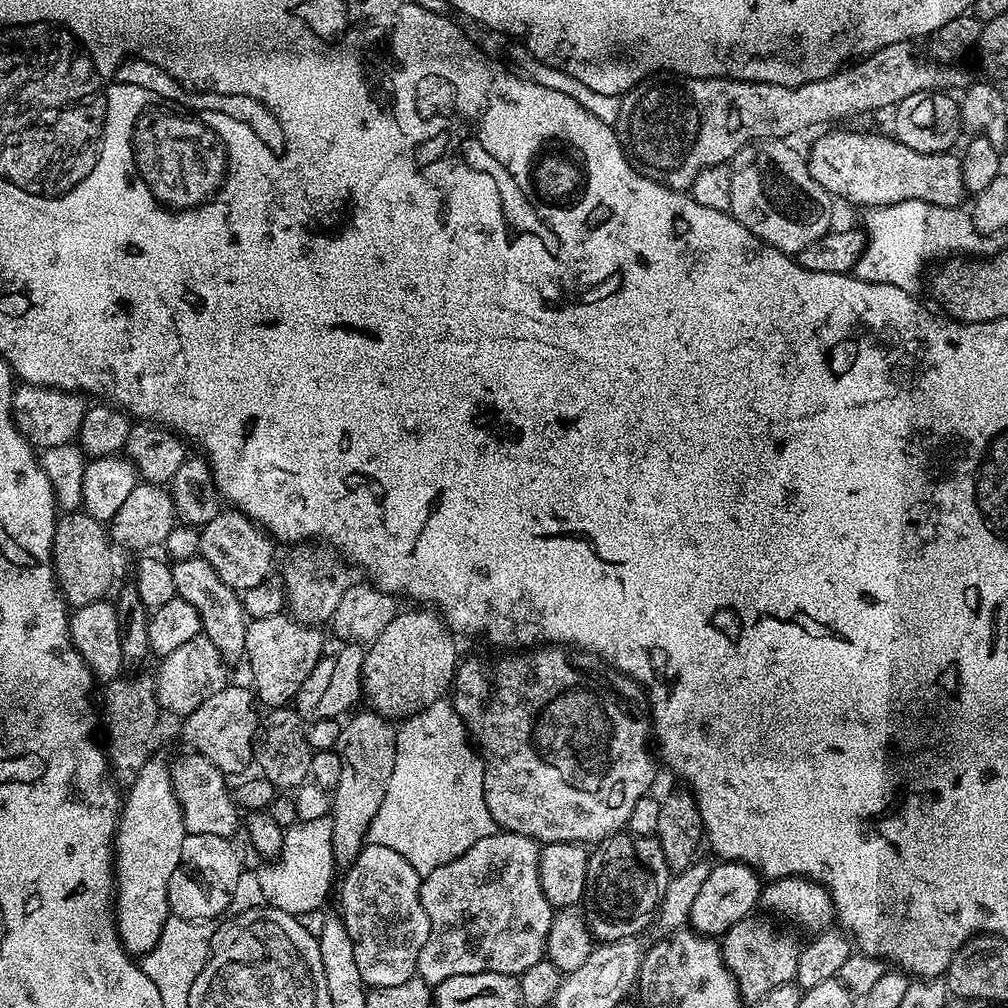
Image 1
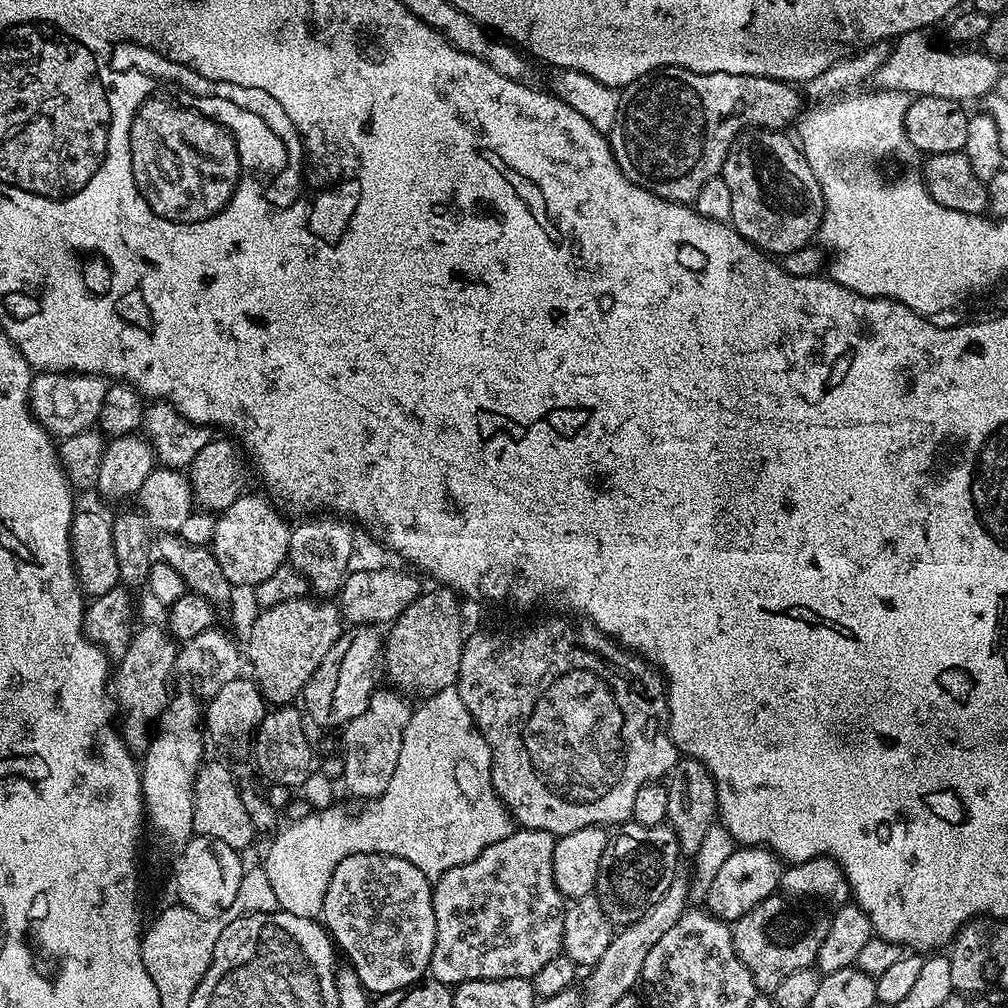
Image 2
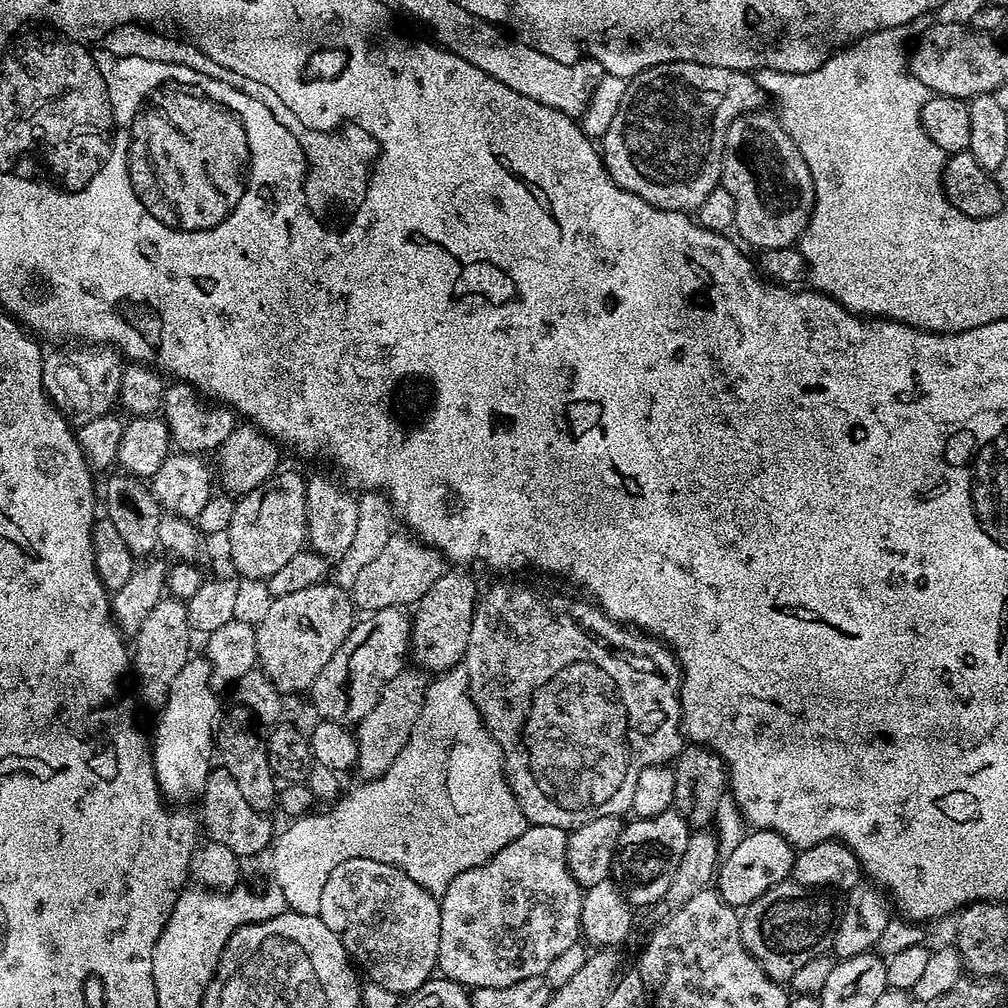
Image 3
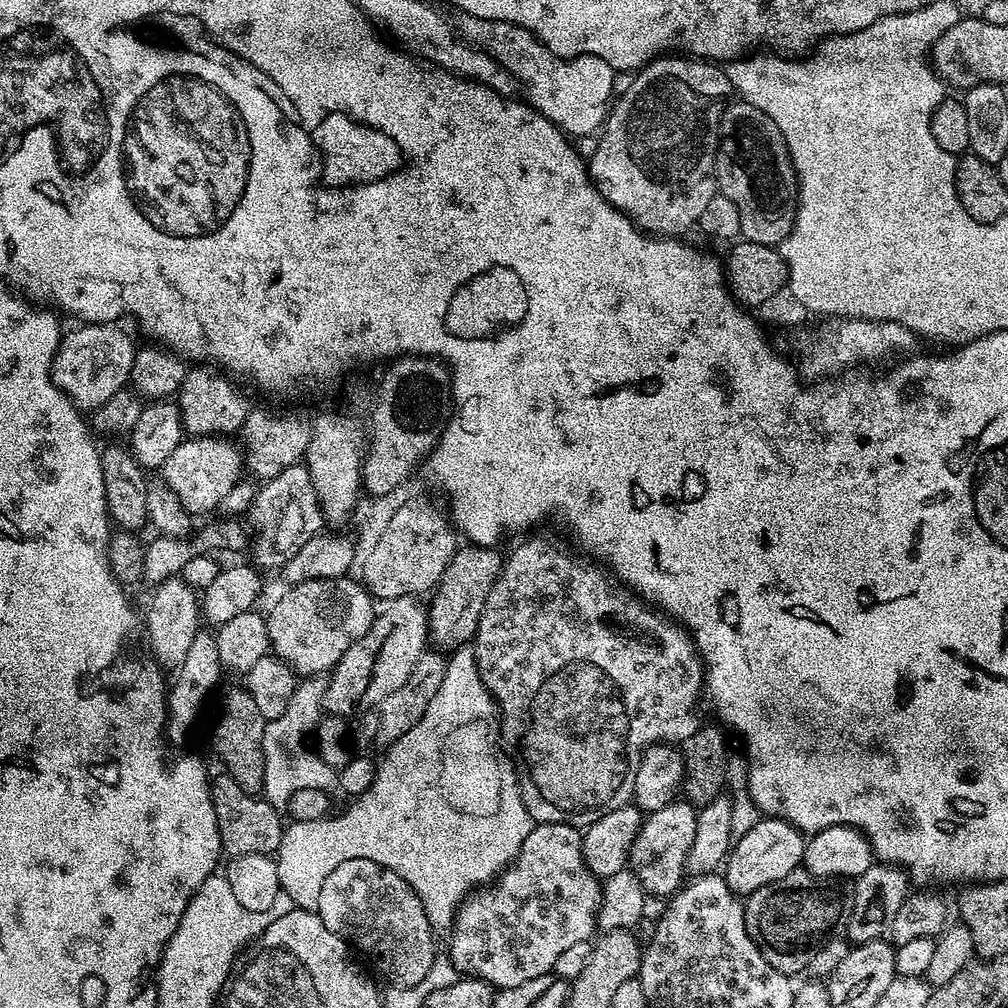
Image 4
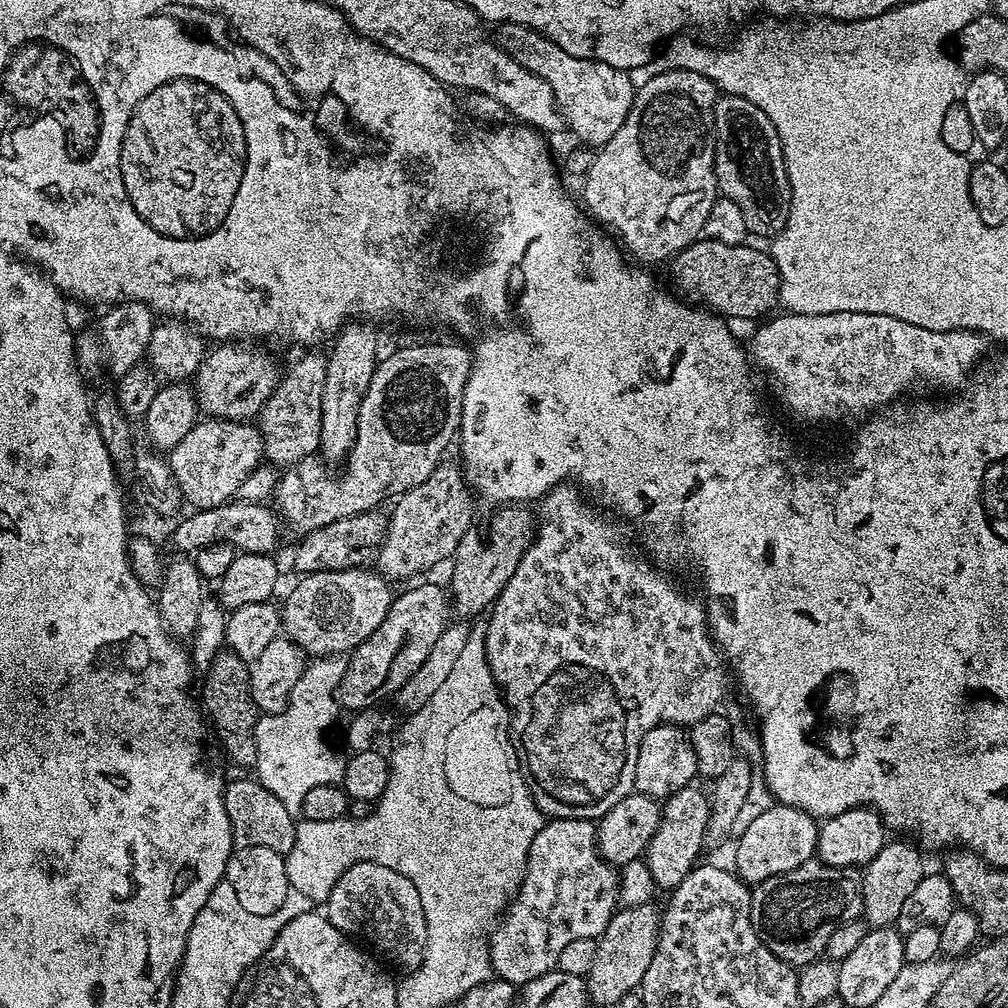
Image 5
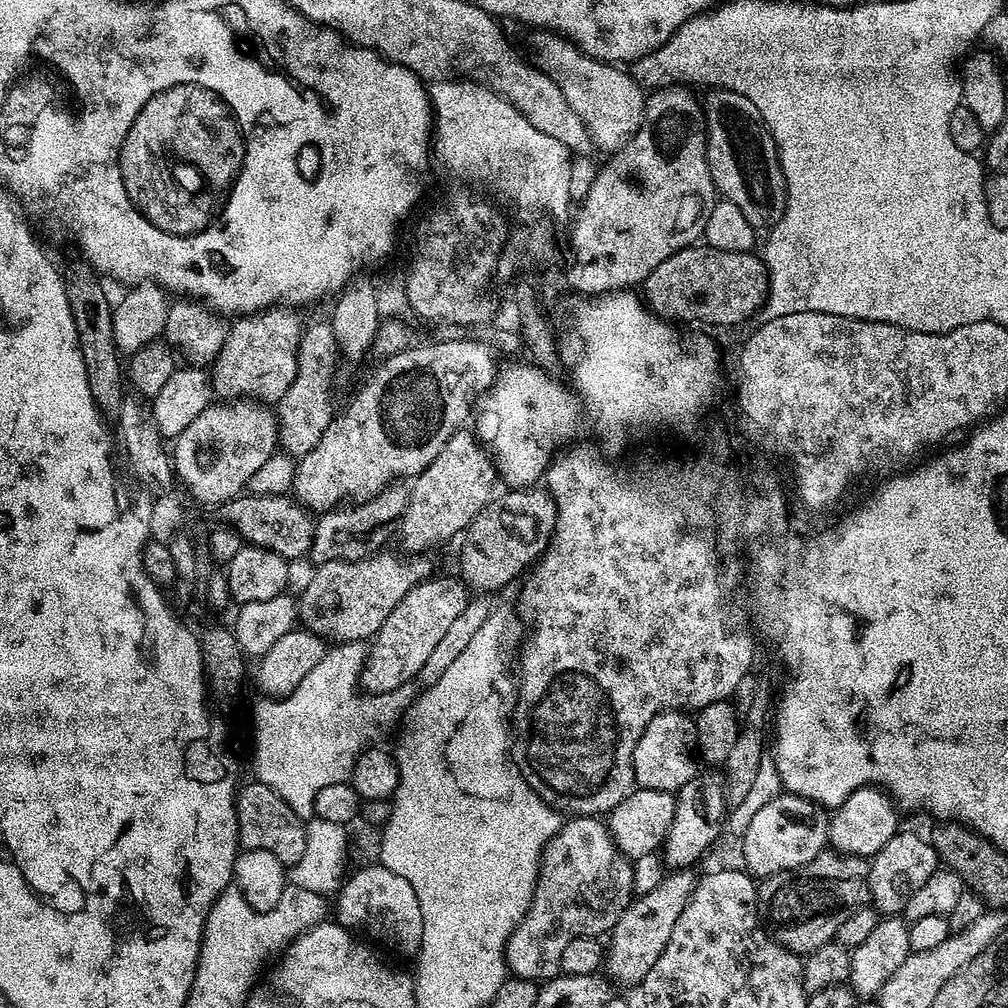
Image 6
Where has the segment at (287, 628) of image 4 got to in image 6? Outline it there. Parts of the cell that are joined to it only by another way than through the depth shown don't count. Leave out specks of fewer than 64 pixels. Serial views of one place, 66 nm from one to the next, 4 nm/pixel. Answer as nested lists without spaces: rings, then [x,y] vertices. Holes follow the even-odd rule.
[[[381,550],[364,560],[331,560],[319,565],[308,580],[304,593],[298,596],[298,620],[307,631],[323,636],[325,641],[351,644],[368,642],[390,618],[394,606],[421,580],[431,577],[434,569],[420,554],[403,560]]]

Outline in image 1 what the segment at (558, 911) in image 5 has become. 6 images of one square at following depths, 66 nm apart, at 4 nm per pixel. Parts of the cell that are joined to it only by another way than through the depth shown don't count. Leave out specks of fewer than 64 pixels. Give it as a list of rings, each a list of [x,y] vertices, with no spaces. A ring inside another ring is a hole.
[[[497,830],[482,838],[458,858],[438,866],[420,882],[420,901],[426,918],[430,918],[430,934],[416,959],[418,976],[435,986],[458,974],[506,974],[519,977],[530,966],[545,959],[546,945],[554,909],[542,894],[538,878],[541,845],[522,834]]]

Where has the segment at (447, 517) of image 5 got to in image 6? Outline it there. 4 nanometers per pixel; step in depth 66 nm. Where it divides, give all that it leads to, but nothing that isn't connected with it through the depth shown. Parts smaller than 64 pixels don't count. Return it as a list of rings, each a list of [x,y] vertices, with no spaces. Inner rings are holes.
[[[468,430],[452,435],[441,453],[413,479],[409,487],[407,508],[398,521],[405,551],[424,554],[456,535],[459,537],[489,503],[497,480],[492,457],[475,435]]]

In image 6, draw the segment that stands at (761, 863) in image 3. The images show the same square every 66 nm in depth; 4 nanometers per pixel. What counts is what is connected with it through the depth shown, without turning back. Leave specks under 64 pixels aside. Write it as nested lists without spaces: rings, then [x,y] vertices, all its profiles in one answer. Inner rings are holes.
[[[791,794],[778,795],[759,810],[751,819],[742,839],[740,852],[744,855],[743,867],[753,877],[763,878],[810,862],[828,844],[828,821],[825,809],[811,800]]]

